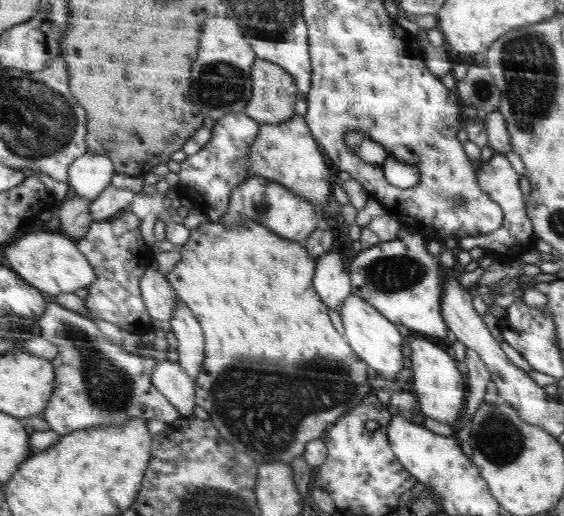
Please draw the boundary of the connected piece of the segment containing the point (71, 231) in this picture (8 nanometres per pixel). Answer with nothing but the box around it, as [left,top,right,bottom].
[59,196,94,241]

